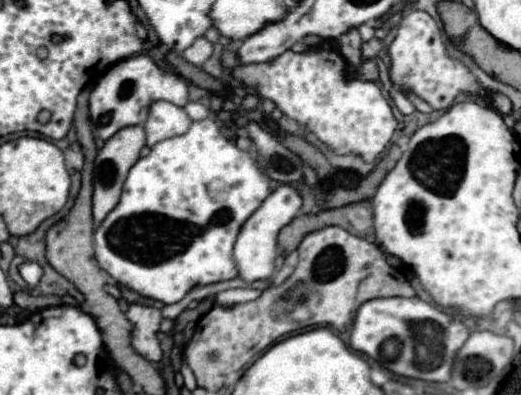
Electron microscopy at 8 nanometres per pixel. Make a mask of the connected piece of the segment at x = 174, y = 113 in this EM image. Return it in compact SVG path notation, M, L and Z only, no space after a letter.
M154 102L150 108L150 116L144 124L146 146L152 148L160 140L180 136L190 128L190 124L192 124L192 120L182 108L170 104L170 102Z

